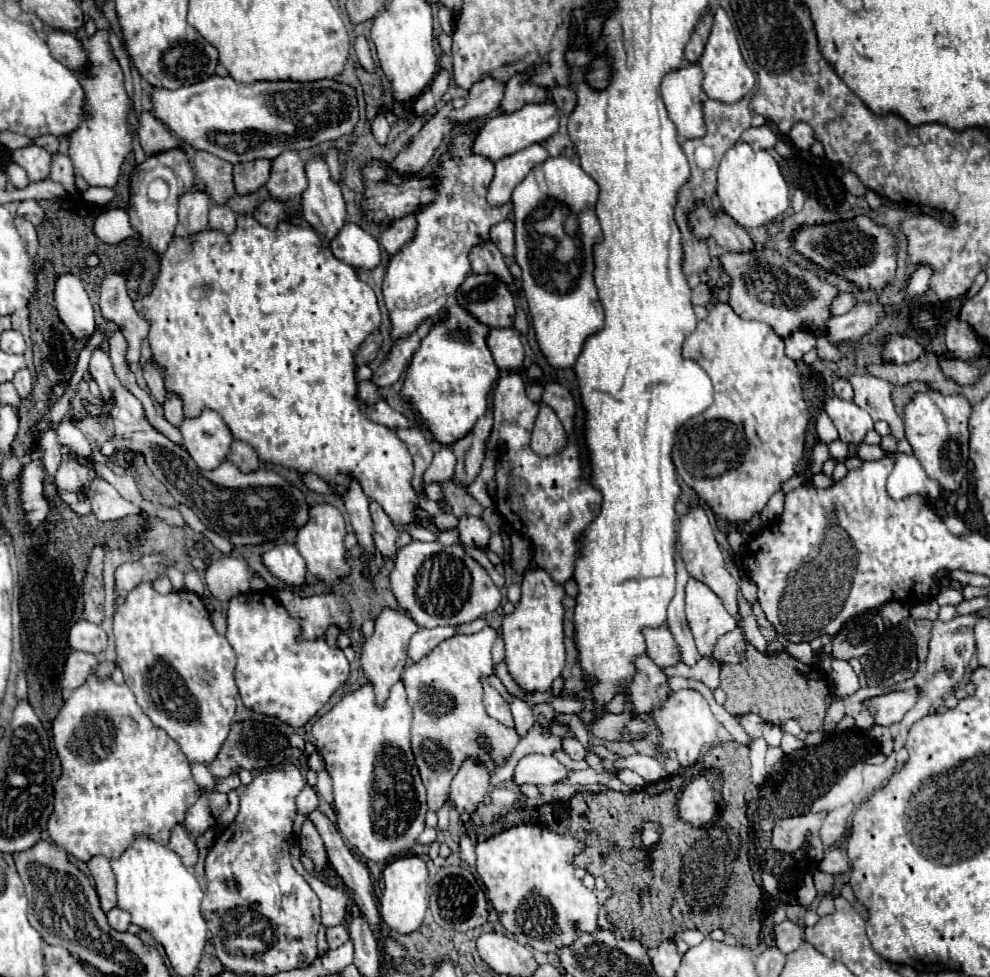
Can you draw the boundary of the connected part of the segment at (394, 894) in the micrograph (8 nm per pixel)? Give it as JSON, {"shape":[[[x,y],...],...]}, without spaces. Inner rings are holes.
{"shape":[[[397,857],[383,869],[383,897],[379,899],[381,917],[389,929],[399,933],[413,933],[421,927],[421,921],[427,911],[427,865],[423,859]]]}

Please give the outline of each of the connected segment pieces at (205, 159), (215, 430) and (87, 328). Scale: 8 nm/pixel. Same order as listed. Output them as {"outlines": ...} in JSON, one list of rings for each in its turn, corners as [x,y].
{"outlines":[[[[195,151],[193,157],[197,181],[201,189],[211,197],[213,205],[225,205],[233,195],[233,165],[207,153],[207,151]]],[[[203,409],[197,417],[185,417],[181,423],[183,447],[201,469],[215,469],[229,455],[233,435],[219,413]]],[[[61,275],[55,285],[55,309],[63,323],[75,337],[89,339],[95,331],[93,307],[81,285],[81,279],[75,275]]]]}

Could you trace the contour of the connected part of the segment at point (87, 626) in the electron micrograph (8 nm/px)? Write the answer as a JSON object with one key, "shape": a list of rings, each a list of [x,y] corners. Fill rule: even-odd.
{"shape":[[[79,621],[71,627],[69,645],[71,645],[71,649],[99,655],[101,651],[107,649],[107,633],[101,625],[95,625],[89,621]]]}

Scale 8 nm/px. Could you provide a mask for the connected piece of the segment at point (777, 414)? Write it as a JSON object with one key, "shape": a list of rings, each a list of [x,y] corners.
{"shape":[[[715,303],[709,315],[697,323],[695,333],[685,339],[683,357],[691,357],[703,365],[713,381],[715,401],[699,417],[689,419],[679,429],[673,449],[673,463],[681,479],[721,521],[739,523],[761,513],[769,497],[781,489],[783,481],[795,475],[795,469],[803,459],[809,411],[803,399],[797,365],[785,355],[783,349],[783,339],[767,323],[745,321],[727,303]]]}

